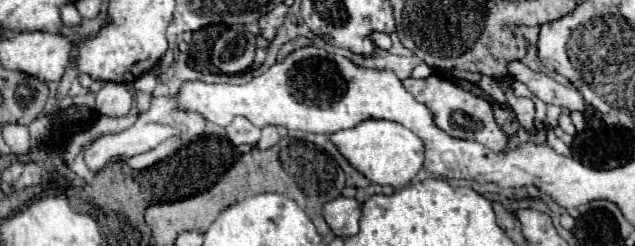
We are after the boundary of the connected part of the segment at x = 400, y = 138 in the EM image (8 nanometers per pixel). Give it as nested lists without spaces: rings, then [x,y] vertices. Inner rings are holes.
[[[368,120],[352,130],[340,130],[330,136],[342,156],[368,180],[402,188],[410,184],[424,166],[424,142],[408,128],[388,120]]]

